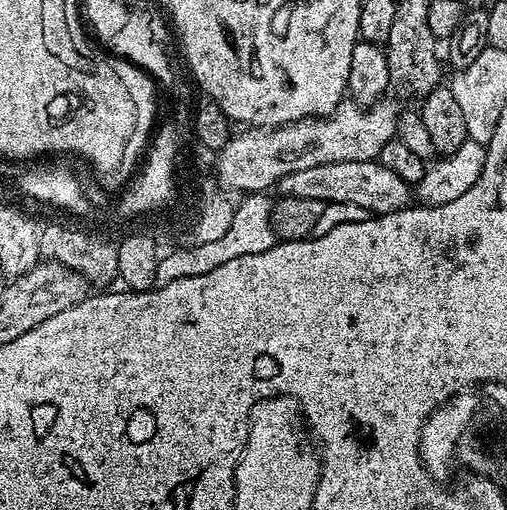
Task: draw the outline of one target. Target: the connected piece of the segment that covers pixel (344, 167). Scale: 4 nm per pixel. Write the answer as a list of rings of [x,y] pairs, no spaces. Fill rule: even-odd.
[[[377,160],[332,162],[313,166],[312,169],[297,170],[279,181],[276,191],[279,196],[312,198],[326,204],[354,203],[378,217],[399,211],[412,201],[411,184],[396,176],[396,173],[389,172]]]

